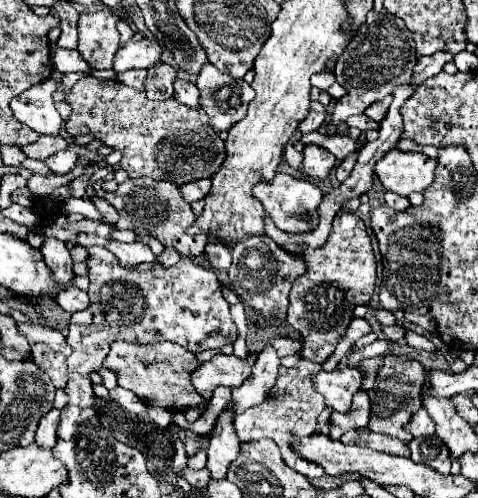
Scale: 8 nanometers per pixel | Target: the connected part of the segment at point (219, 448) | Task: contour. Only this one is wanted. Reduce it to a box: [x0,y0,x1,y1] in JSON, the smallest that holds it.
[208,412,240,480]

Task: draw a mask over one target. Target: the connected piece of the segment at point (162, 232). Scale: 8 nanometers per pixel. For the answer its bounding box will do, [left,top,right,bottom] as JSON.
[102,178,208,258]

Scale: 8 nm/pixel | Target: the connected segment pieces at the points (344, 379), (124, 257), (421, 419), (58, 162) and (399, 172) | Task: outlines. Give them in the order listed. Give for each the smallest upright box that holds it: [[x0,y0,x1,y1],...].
[[314,368,362,412],[106,240,156,268],[404,408,435,437],[46,148,78,176],[374,148,436,196]]

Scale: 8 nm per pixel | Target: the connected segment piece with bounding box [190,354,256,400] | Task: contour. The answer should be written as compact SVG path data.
M216 354L210 362L200 364L192 374L190 380L194 384L194 388L198 390L198 394L206 400L212 398L212 392L218 386L228 386L228 388L236 388L238 384L242 384L242 380L246 380L246 376L250 376L250 370L254 366L256 356L248 356L244 360L232 356L222 356Z

